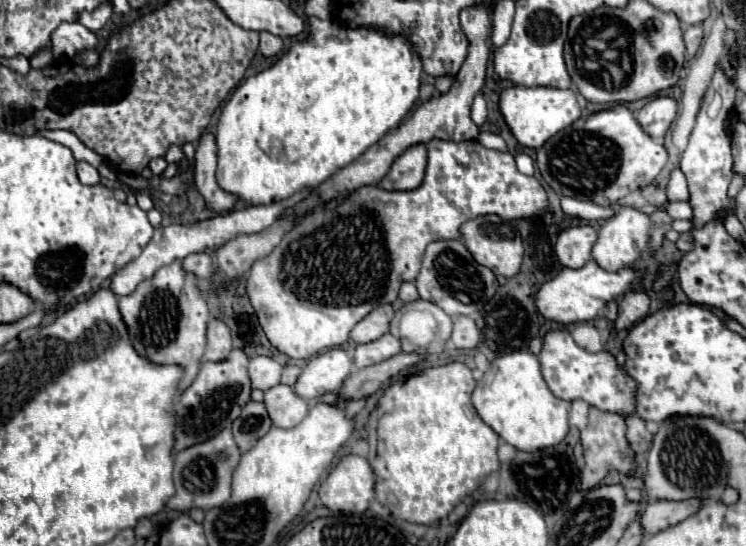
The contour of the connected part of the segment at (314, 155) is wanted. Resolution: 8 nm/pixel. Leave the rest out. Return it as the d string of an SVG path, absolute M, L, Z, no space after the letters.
M309 17L311 23L311 33L305 41L293 41L291 49L269 69L245 79L235 93L231 95L231 99L225 103L225 107L221 109L221 117L217 121L217 131L215 131L215 141L217 141L217 183L223 191L239 197L241 201L249 203L249 205L269 205L273 201L281 201L287 199L289 195L305 189L307 185L321 185L323 181L327 181L331 175L335 175L339 169L343 169L345 165L349 165L351 161L355 161L365 149L369 149L371 145L375 145L389 129L397 127L401 123L401 119L407 115L407 111L411 109L411 105L415 103L417 95L419 95L419 79L423 75L423 67L421 67L421 59L419 55L413 51L413 45L403 39L403 37L385 37L377 31L371 29L349 29L349 27L341 27L333 21L321 21L317 17Z

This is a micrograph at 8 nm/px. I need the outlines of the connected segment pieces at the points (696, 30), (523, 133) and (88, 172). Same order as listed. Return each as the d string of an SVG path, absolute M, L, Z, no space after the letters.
M697 23L697 25L691 25L683 31L683 41L685 41L685 47L687 47L687 55L693 57L699 49L699 43L703 39L703 27Z
M509 87L499 95L499 111L519 141L519 145L529 149L539 149L549 137L565 129L569 123L581 117L583 109L571 89L553 89L553 87Z
M77 161L77 177L83 185L97 185L99 173L95 167L91 167L87 161Z

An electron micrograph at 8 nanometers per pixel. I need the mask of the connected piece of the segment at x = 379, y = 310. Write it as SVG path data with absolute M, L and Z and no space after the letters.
M379 305L369 315L365 315L351 331L355 343L371 343L389 331L389 319L393 317L391 305Z

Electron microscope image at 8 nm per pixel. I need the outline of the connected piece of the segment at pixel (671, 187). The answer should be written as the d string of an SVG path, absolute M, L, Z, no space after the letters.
M673 169L665 191L667 191L667 199L669 199L669 201L687 201L687 199L689 199L685 175L681 173L681 169Z

